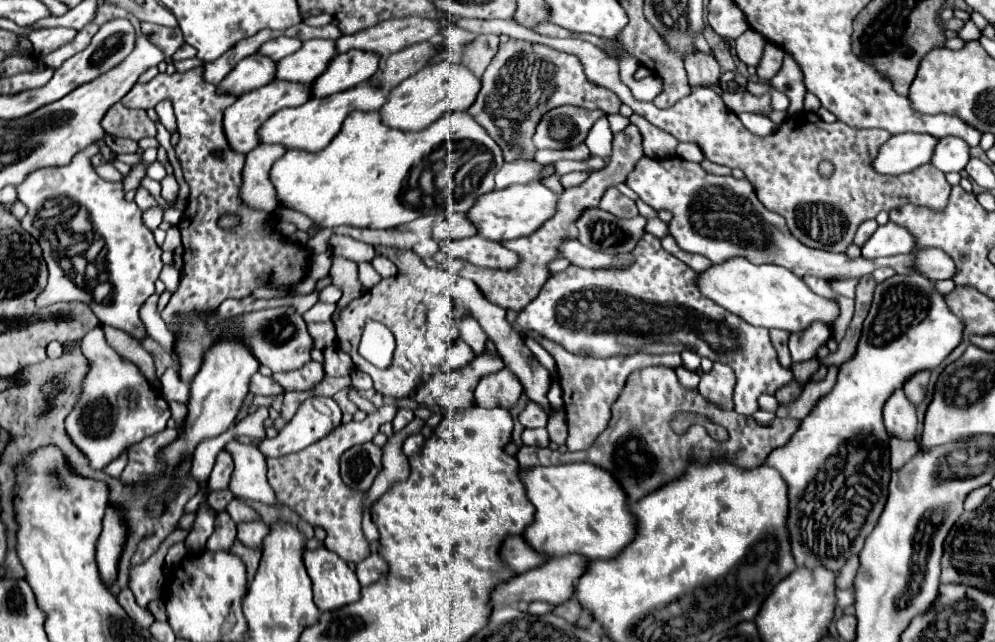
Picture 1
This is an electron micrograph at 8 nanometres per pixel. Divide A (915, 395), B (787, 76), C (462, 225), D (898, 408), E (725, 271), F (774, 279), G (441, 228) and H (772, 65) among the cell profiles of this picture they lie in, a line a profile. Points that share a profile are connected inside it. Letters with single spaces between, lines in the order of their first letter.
A
B
C G
D
E F
H

